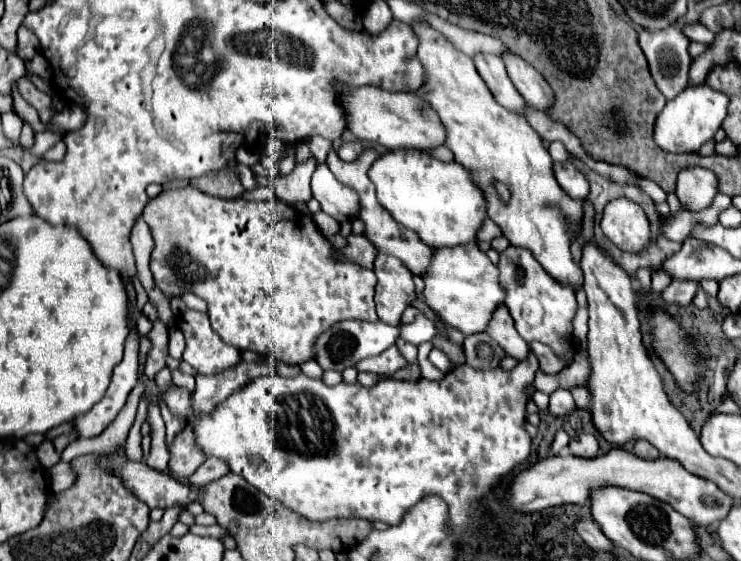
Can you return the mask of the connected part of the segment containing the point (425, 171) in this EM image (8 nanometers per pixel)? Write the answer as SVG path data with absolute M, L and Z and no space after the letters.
M409 148L389 150L371 164L369 180L375 184L381 206L435 250L475 242L475 234L487 218L483 192L473 184L471 174L457 162L447 164Z

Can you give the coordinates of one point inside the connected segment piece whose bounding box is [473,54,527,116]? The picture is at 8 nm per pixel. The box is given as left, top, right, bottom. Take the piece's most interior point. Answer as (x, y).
(492, 70)

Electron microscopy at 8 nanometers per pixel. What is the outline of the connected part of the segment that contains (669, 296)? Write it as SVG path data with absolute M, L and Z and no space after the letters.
M673 280L669 284L669 288L661 294L661 298L665 304L687 306L693 302L697 288L699 288L699 282L695 282L695 280Z

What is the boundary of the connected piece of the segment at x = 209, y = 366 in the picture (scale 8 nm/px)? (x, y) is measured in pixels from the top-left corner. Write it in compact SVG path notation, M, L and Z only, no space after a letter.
M185 310L179 316L177 326L187 342L183 360L191 364L197 374L213 376L241 362L241 352L215 336L205 312Z

